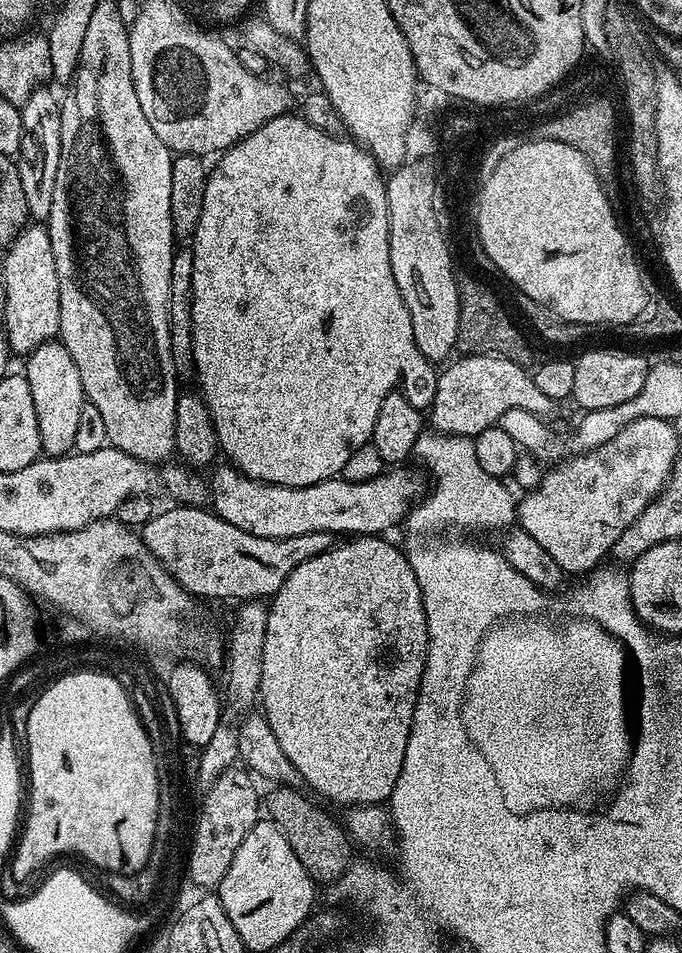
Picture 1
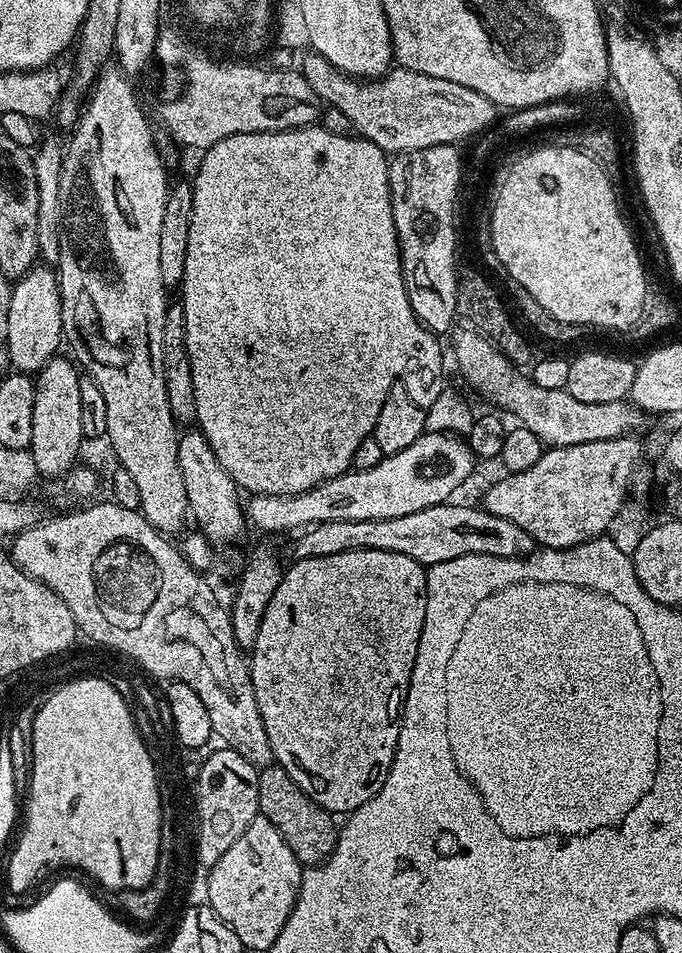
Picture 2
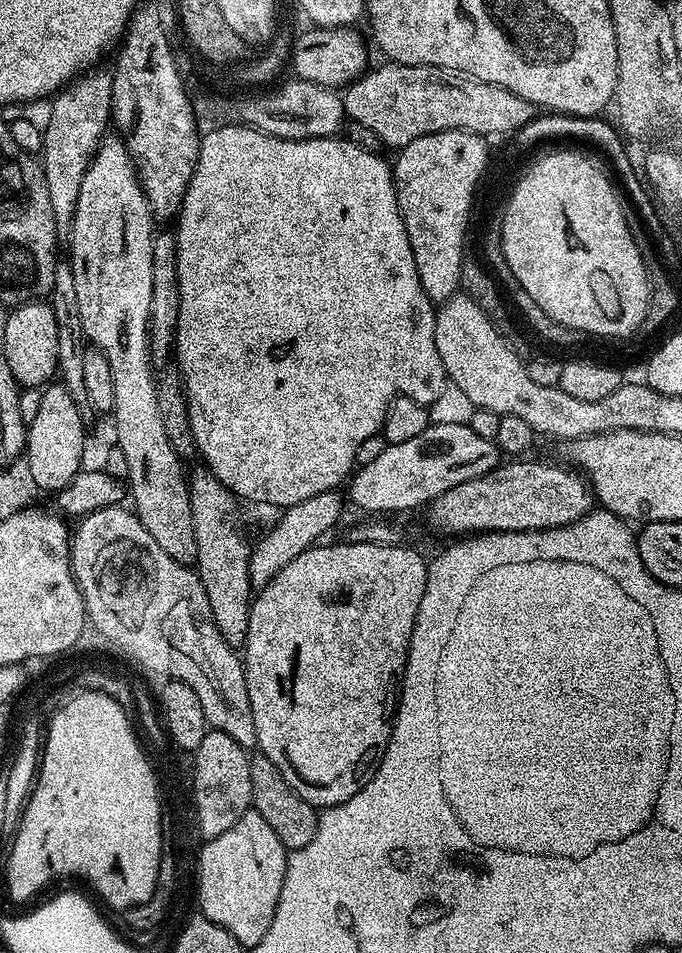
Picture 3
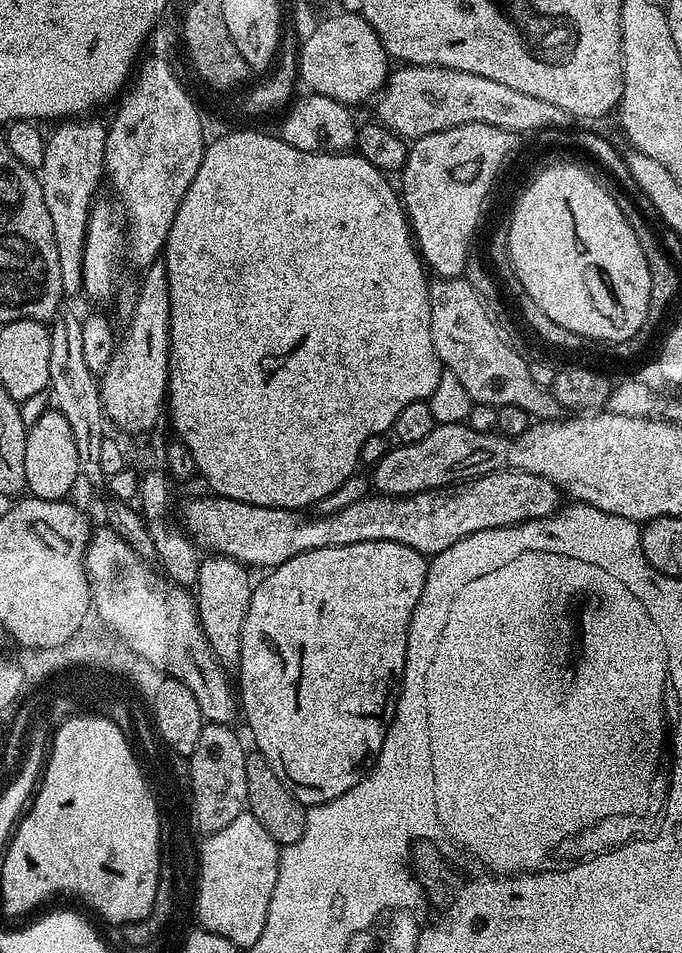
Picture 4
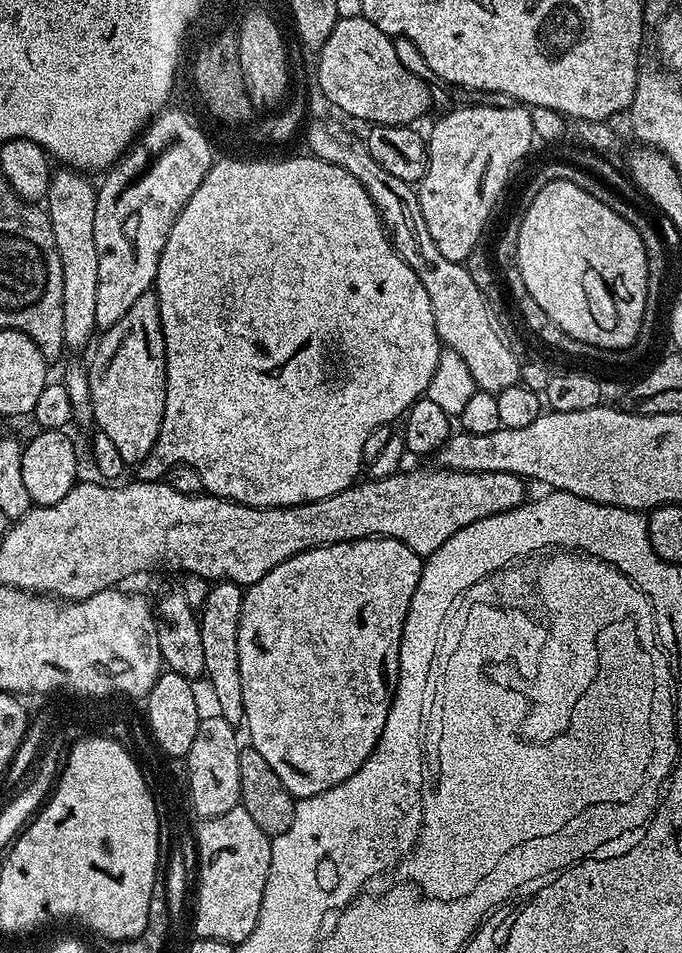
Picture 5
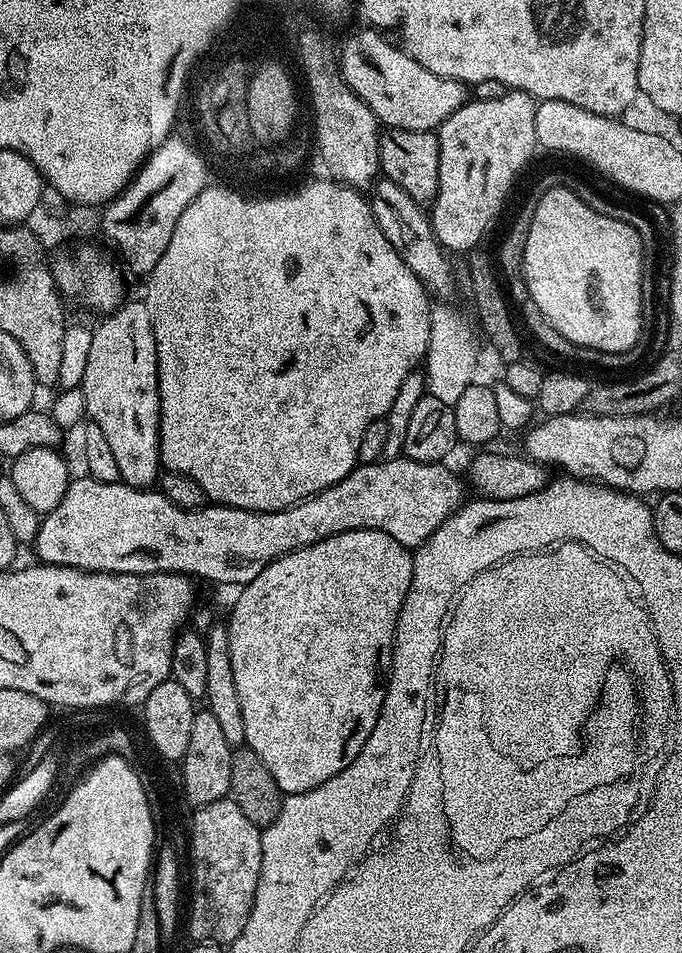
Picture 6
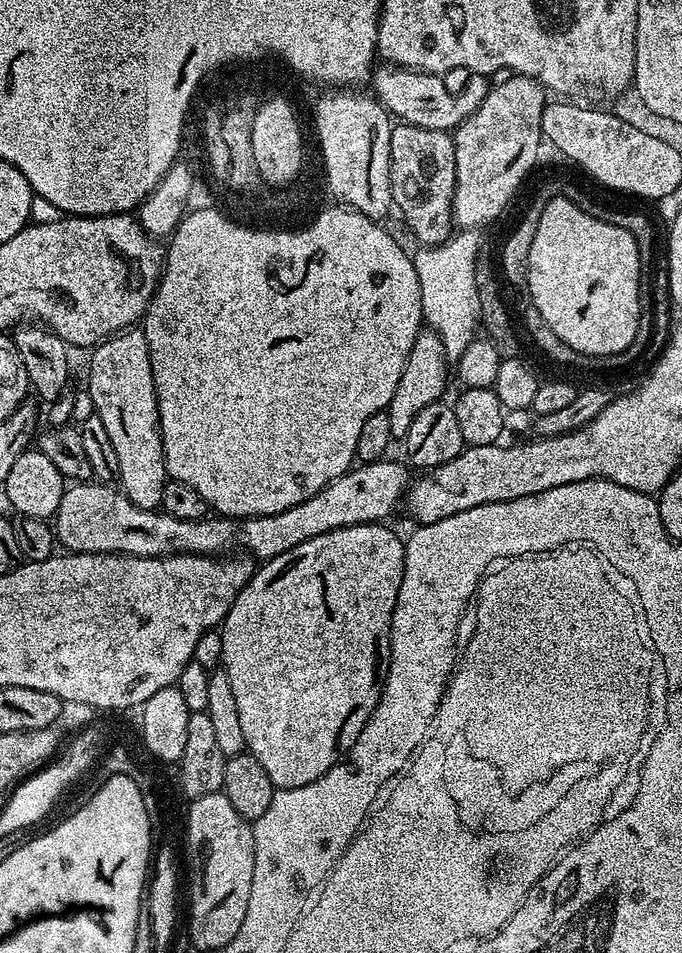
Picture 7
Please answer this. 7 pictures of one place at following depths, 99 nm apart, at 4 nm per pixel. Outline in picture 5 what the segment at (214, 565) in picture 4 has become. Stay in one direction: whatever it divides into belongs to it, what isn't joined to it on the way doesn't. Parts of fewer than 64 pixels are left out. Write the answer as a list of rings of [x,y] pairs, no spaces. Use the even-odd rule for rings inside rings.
[[[221,580],[209,587],[204,607],[198,612],[205,662],[203,675],[208,678],[208,684],[212,687],[212,696],[216,699],[215,711],[233,726],[244,724],[242,674],[238,670],[238,626],[243,601],[241,585],[230,580]]]

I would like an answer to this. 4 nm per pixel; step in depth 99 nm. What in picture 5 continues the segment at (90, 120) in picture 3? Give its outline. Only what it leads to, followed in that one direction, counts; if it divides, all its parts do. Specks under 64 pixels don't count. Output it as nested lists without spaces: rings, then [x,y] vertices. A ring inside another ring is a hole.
[[[67,166],[53,171],[48,181],[46,211],[54,230],[54,242],[62,262],[62,334],[65,349],[93,343],[98,329],[95,306],[99,288],[98,251],[94,244],[94,212],[97,189],[87,175]]]

